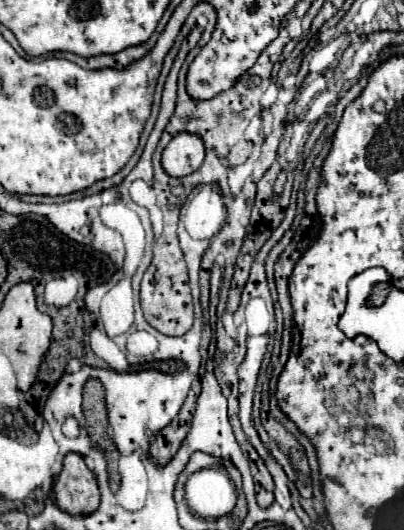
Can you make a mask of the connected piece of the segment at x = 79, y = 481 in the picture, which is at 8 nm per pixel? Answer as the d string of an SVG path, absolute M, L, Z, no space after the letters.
M67 454L61 474L53 482L55 504L69 514L91 514L99 506L99 486L81 454Z

